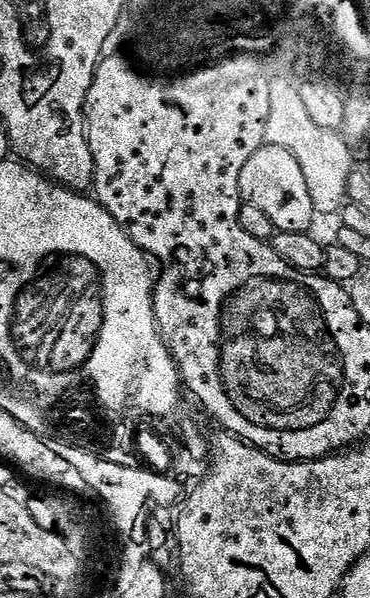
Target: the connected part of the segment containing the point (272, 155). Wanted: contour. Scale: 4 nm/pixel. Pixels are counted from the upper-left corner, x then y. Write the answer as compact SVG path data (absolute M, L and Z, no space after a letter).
M262 145L251 159L247 159L243 175L239 175L239 187L242 202L260 207L278 231L307 233L314 228L315 214L311 195L307 192L307 179L303 179L303 170L291 151L283 151L283 147L278 145Z

